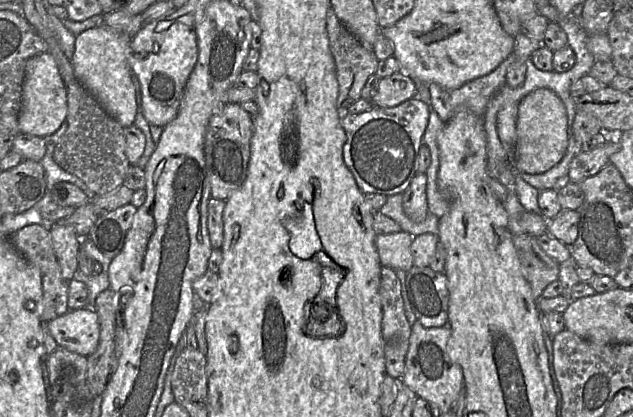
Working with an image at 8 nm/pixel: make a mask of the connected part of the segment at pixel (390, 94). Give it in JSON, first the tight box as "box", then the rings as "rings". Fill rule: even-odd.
{"box":[372,72,415,108],"rings":[[[401,72],[380,79],[377,91],[372,98],[373,106],[381,108],[396,107],[415,97],[415,81]]]}

